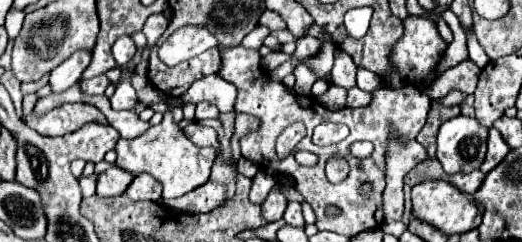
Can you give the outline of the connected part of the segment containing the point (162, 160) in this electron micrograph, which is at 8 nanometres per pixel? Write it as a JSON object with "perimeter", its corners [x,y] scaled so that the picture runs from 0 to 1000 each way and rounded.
{"perimeter":[[[314,463],[314,496],[303,521],[291,521],[284,545],[257,579],[230,579],[226,603],[226,661],[222,686],[249,702],[257,719],[284,711],[295,736],[307,744],[314,769],[310,818],[345,818],[360,802],[364,785],[379,777],[383,760],[398,752],[402,736],[402,694],[414,661],[414,620],[410,612],[379,612],[368,595],[356,554],[341,529],[341,512],[330,488],[330,463]]]}

